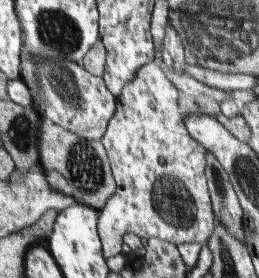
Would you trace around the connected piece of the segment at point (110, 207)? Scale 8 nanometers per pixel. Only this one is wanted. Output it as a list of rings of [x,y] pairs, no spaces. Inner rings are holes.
[[[154,60],[137,72],[118,96],[114,118],[110,120],[101,143],[110,160],[116,183],[116,192],[99,211],[97,229],[104,258],[122,254],[123,236],[134,233],[140,238],[156,237],[178,246],[200,243],[210,238],[215,230],[215,214],[207,187],[205,148],[193,139],[184,124],[179,108],[179,89]]]

